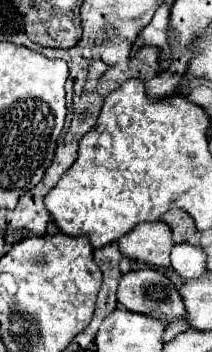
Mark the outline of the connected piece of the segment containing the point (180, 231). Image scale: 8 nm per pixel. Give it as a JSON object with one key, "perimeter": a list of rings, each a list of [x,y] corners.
{"perimeter":[[[172,209],[172,211],[164,213],[160,217],[160,221],[168,223],[168,227],[172,229],[174,243],[186,243],[196,233],[194,219],[186,211],[182,211],[182,209]]]}

